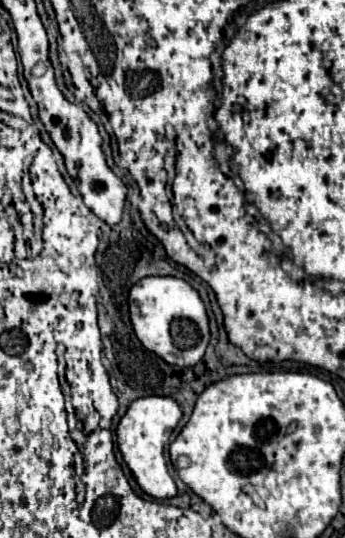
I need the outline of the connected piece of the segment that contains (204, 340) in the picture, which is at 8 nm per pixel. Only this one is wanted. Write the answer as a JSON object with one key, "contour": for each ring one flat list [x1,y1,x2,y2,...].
{"contour":[[144,277,130,291,130,319,142,345,170,365,196,365,210,343,210,321,200,293,178,277]]}

